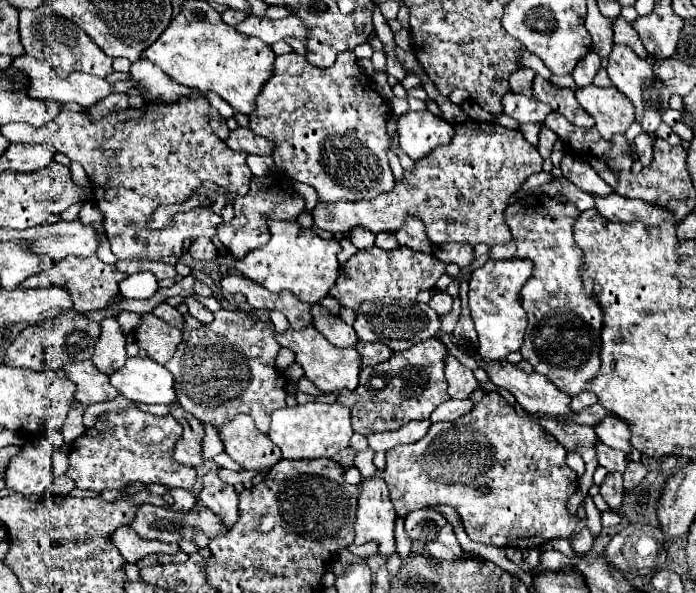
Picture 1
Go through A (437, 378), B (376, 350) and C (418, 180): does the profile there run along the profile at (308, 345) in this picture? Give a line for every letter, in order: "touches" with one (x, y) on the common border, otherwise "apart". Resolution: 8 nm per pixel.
A: touches (356, 385)
B: touches (359, 355)
C: apart

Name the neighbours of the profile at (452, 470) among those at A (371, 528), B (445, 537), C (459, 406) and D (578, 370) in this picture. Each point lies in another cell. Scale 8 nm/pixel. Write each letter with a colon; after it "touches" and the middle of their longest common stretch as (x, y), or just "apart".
A: touches (388, 492)
B: touches (416, 509)
C: touches (457, 418)
D: apart

